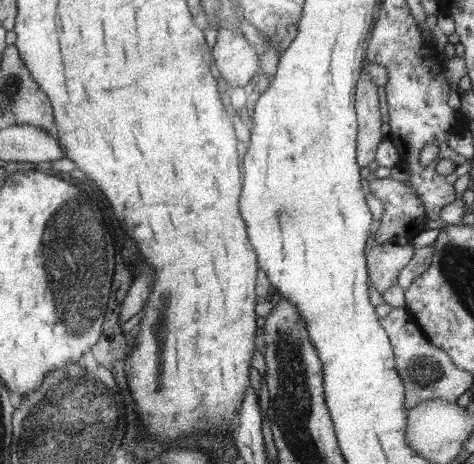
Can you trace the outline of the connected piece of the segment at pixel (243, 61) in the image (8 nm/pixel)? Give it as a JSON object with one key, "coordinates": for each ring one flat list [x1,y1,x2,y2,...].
{"coordinates":[[219,28,213,53,217,72,231,89,245,87,261,72,255,49,237,28]]}

